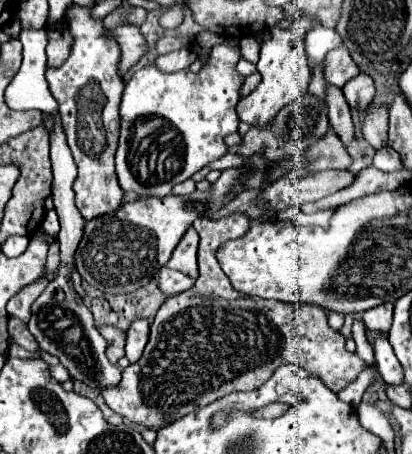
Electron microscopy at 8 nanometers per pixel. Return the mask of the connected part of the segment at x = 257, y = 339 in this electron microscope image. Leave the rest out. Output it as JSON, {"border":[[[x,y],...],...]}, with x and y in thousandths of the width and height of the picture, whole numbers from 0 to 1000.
{"border":[[[553,471],[534,485],[515,480],[476,480],[471,493],[485,515],[481,546],[481,612],[461,639],[408,652],[364,714],[364,744],[335,797],[311,802],[296,815],[296,837],[282,850],[248,855],[248,872],[257,890],[316,930],[335,930],[354,943],[388,943],[427,921],[442,921],[471,903],[485,903],[519,881],[549,872],[553,863],[578,859],[621,859],[631,855],[670,811],[689,802],[723,802],[738,815],[767,824],[801,859],[825,863],[888,802],[854,775],[840,771],[840,744],[825,727],[796,718],[796,683],[757,670],[709,670],[680,661],[641,661],[612,656],[568,643],[553,608],[539,599],[524,555],[529,546],[568,524],[583,524],[602,511],[607,489],[587,471]]]}

